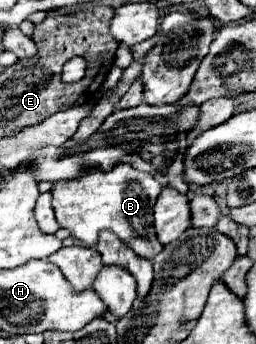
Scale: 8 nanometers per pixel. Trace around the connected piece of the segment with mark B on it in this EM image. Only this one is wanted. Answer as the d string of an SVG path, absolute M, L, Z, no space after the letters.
M126 163L116 164L110 172L100 168L86 168L78 178L60 180L60 186L52 186L52 206L60 228L72 232L72 236L86 246L96 246L96 238L102 230L112 230L142 258L154 260L164 248L152 226L152 208L162 190L162 184L154 176L134 170Z

